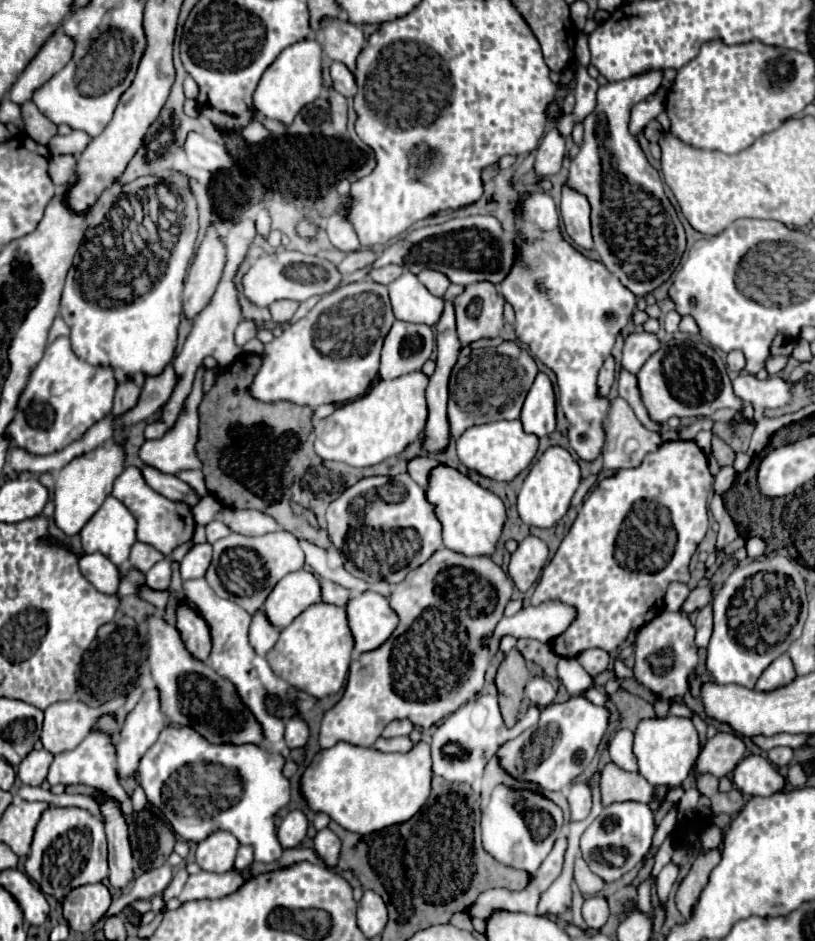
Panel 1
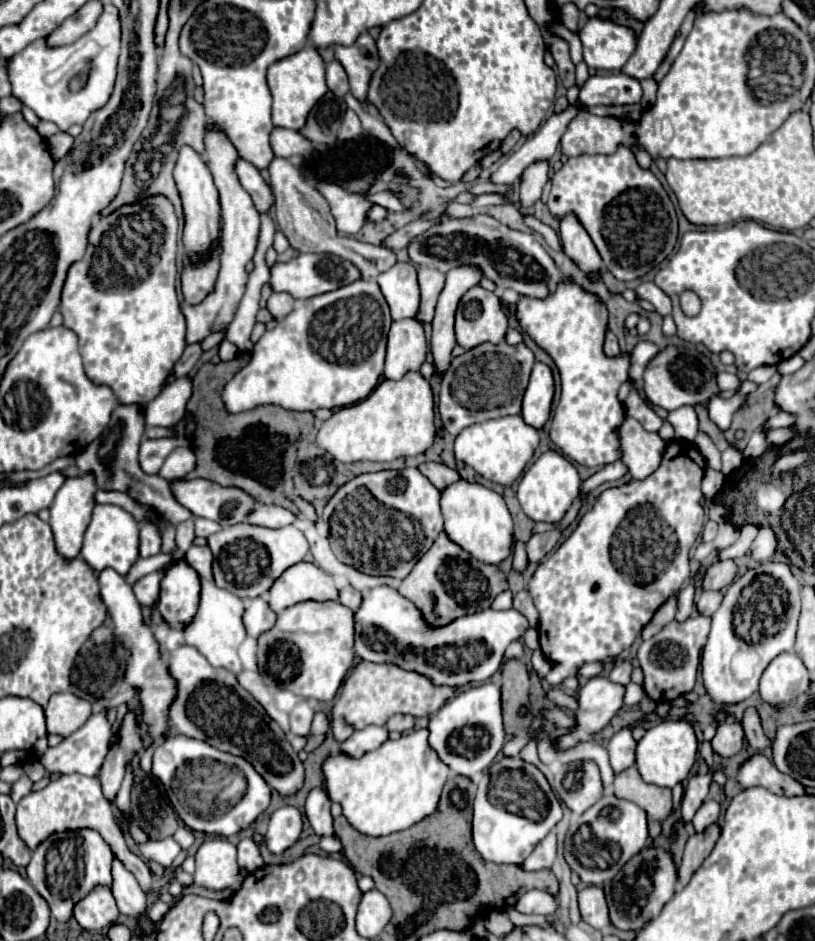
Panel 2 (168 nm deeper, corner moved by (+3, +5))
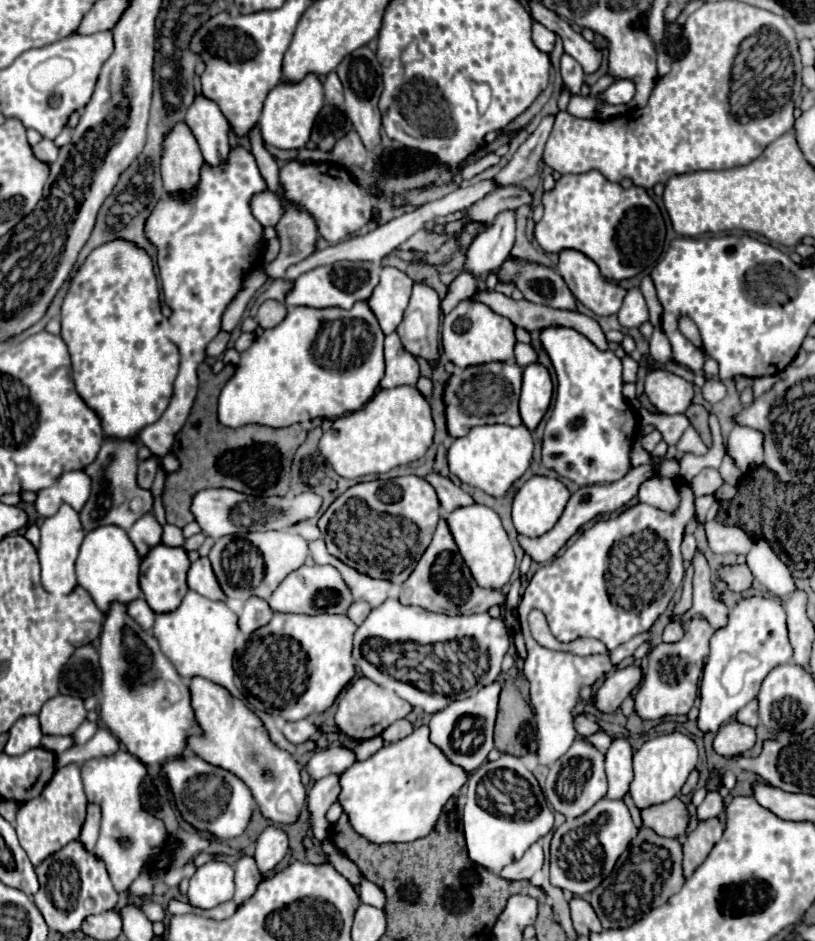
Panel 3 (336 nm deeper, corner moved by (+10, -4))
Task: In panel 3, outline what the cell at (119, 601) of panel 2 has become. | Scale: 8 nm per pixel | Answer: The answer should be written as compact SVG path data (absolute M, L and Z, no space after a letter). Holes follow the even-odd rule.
M114 604L106 614L100 634L100 718L126 750L144 764L164 762L182 756L190 736L200 736L196 714L190 706L190 688L160 652L158 640L144 632L126 612L124 604Z

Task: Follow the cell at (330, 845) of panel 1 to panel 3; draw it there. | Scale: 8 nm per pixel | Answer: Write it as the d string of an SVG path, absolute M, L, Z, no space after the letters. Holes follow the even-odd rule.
M332 774L322 780L316 780L308 792L310 824L314 830L314 838L318 840L324 840L328 836L326 810L338 800L338 794L340 794L340 774Z

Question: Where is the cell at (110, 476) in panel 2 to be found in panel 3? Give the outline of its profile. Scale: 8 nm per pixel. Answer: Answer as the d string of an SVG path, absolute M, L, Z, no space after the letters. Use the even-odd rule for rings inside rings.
M106 438L96 460L90 466L86 466L84 472L92 478L92 494L80 512L80 522L86 532L90 532L92 528L106 526L106 524L116 524L128 530L140 516L152 510L152 494L148 490L138 488L136 484L136 468L138 468L136 452L138 452L138 446L134 444L134 440L108 440ZM134 498L142 500L142 506L138 512L130 508L130 502Z

